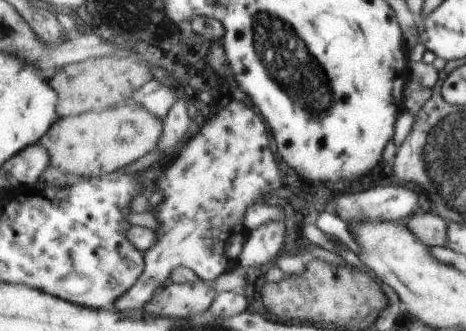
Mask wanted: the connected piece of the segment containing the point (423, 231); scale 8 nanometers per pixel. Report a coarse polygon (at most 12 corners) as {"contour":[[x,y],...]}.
{"contour":[[420,209],[402,224],[426,245],[444,247],[449,223]]}

